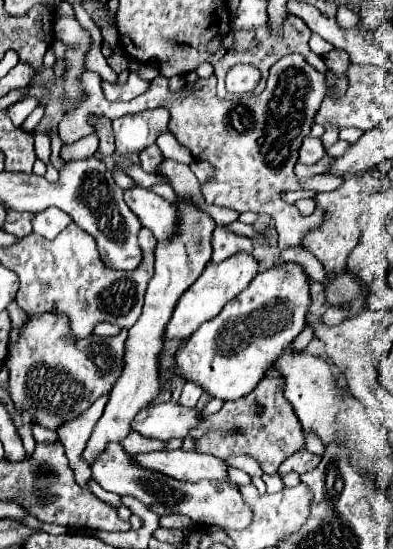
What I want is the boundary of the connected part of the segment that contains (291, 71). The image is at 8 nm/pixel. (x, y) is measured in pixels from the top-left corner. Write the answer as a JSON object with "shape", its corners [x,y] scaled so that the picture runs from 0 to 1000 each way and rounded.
{"shape":[[[725,100],[690,122],[679,162],[654,177],[562,182],[552,177],[550,157],[552,142],[542,135],[532,144],[506,144],[476,173],[466,173],[466,166],[435,169],[430,144],[405,137],[384,148],[364,173],[323,186],[282,186],[262,173],[254,137],[221,129],[211,137],[221,173],[186,202],[160,208],[148,244],[165,266],[239,242],[242,228],[226,213],[303,217],[308,209],[354,206],[364,199],[430,195],[435,242],[445,253],[476,268],[501,293],[527,293],[547,308],[542,326],[511,337],[522,366],[613,388],[679,388],[700,399],[710,454],[766,450],[776,428],[822,406],[822,386],[804,381],[786,395],[766,392],[751,373],[715,366],[715,352],[751,346],[847,348],[875,330],[870,322],[847,322],[835,315],[779,326],[756,326],[746,315],[756,275],[791,239],[807,195],[827,177],[827,137],[802,129],[766,100]]]}

